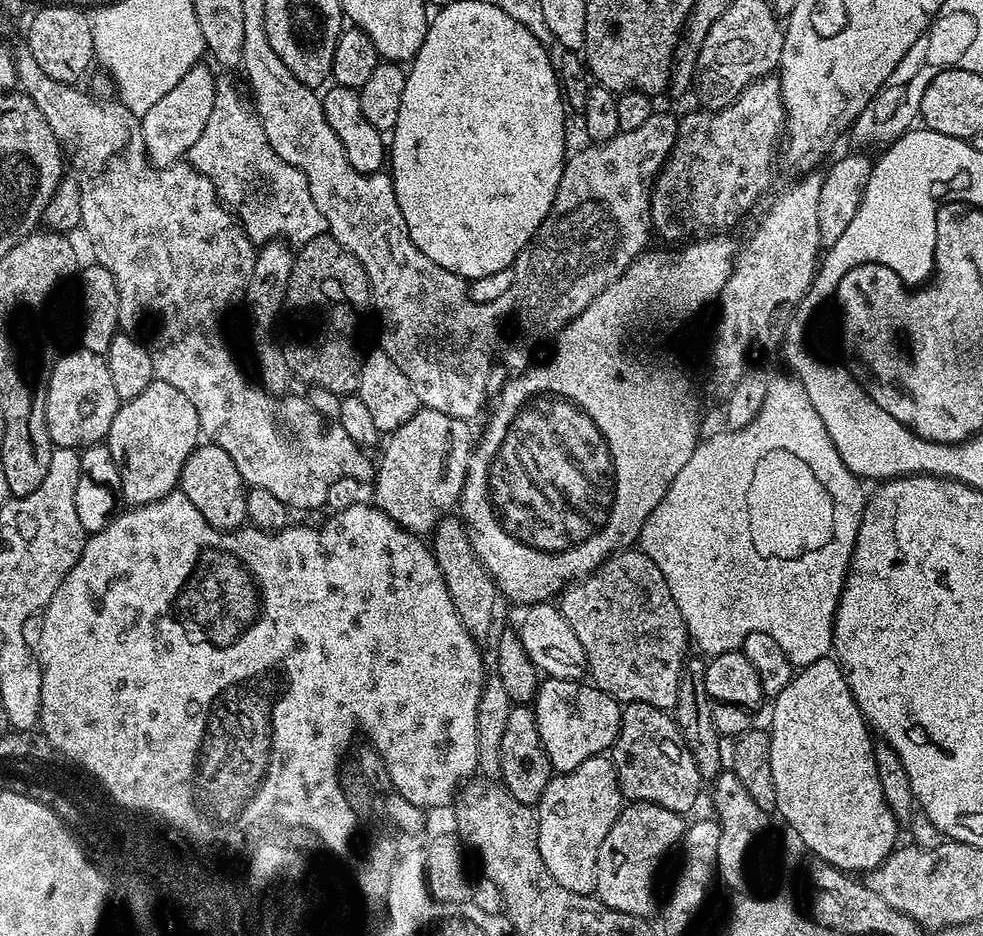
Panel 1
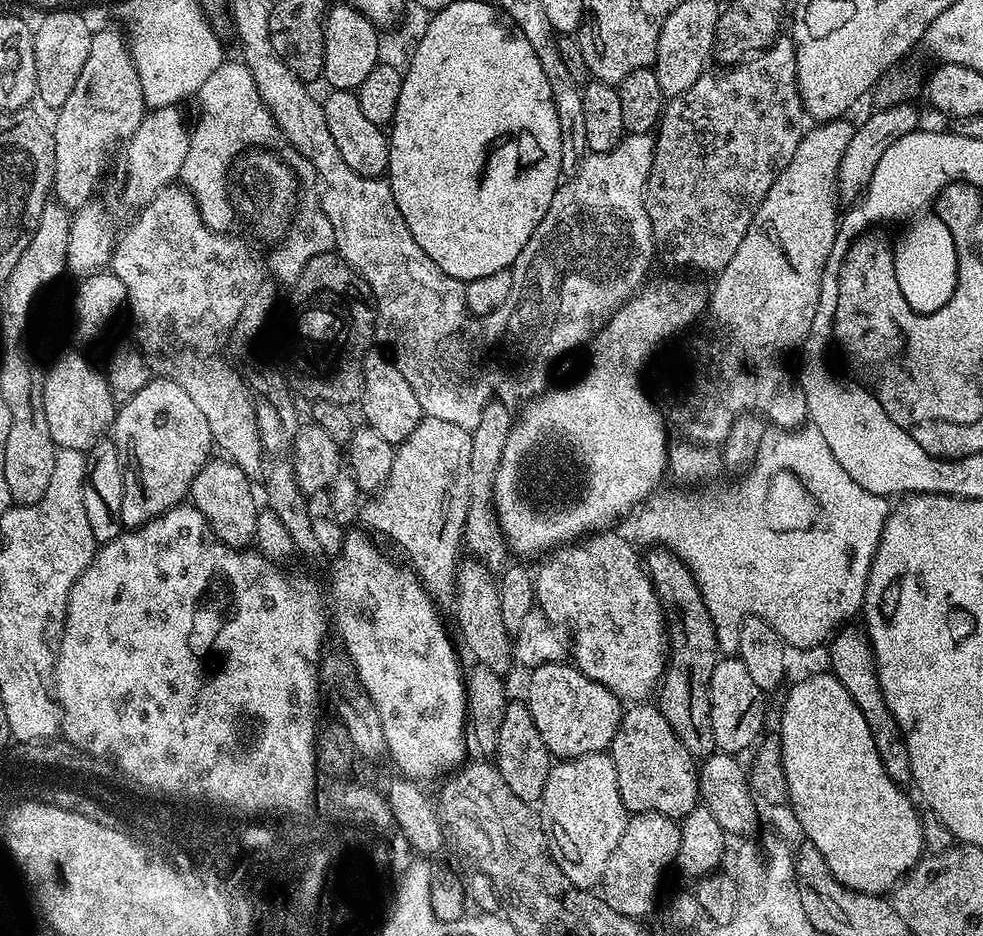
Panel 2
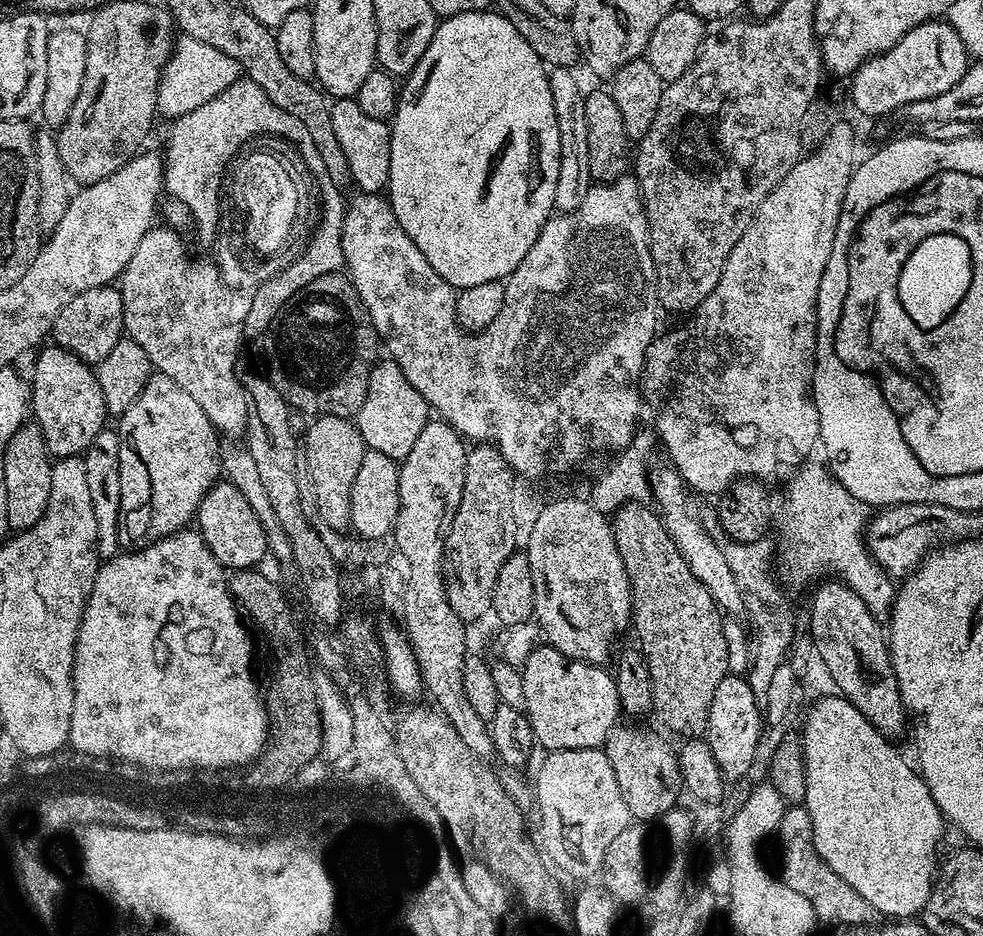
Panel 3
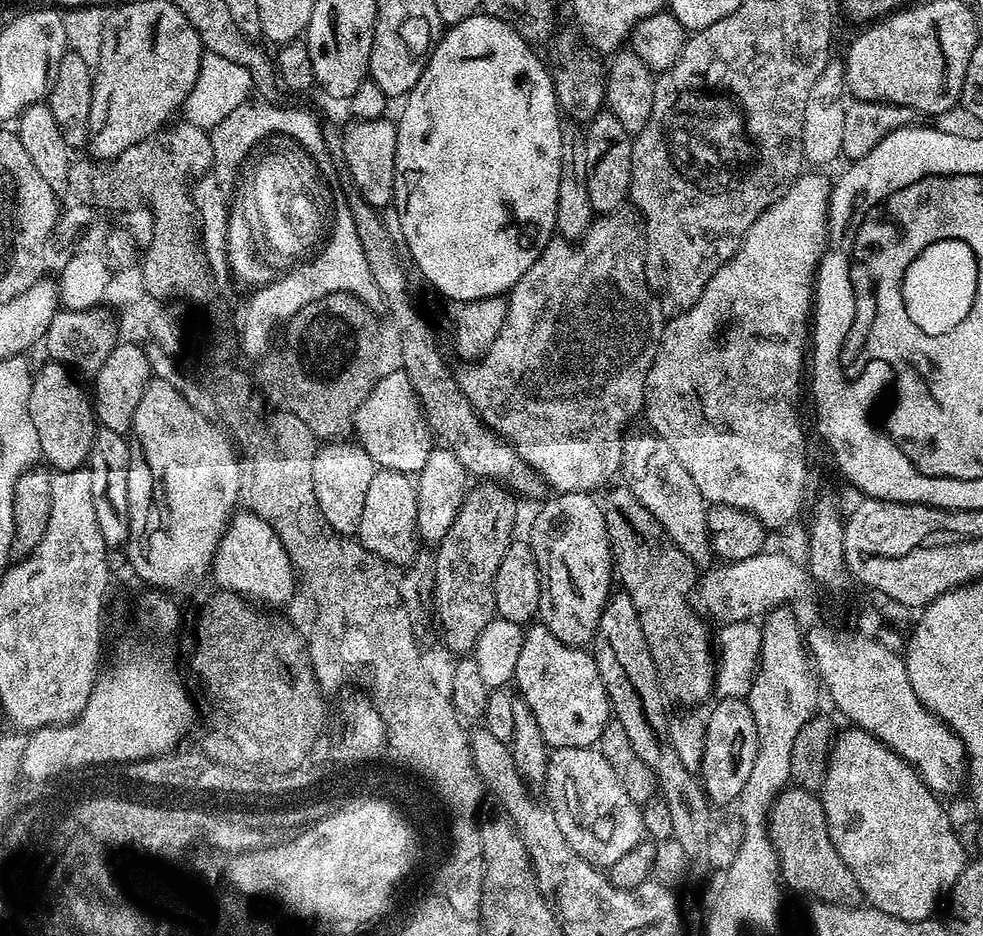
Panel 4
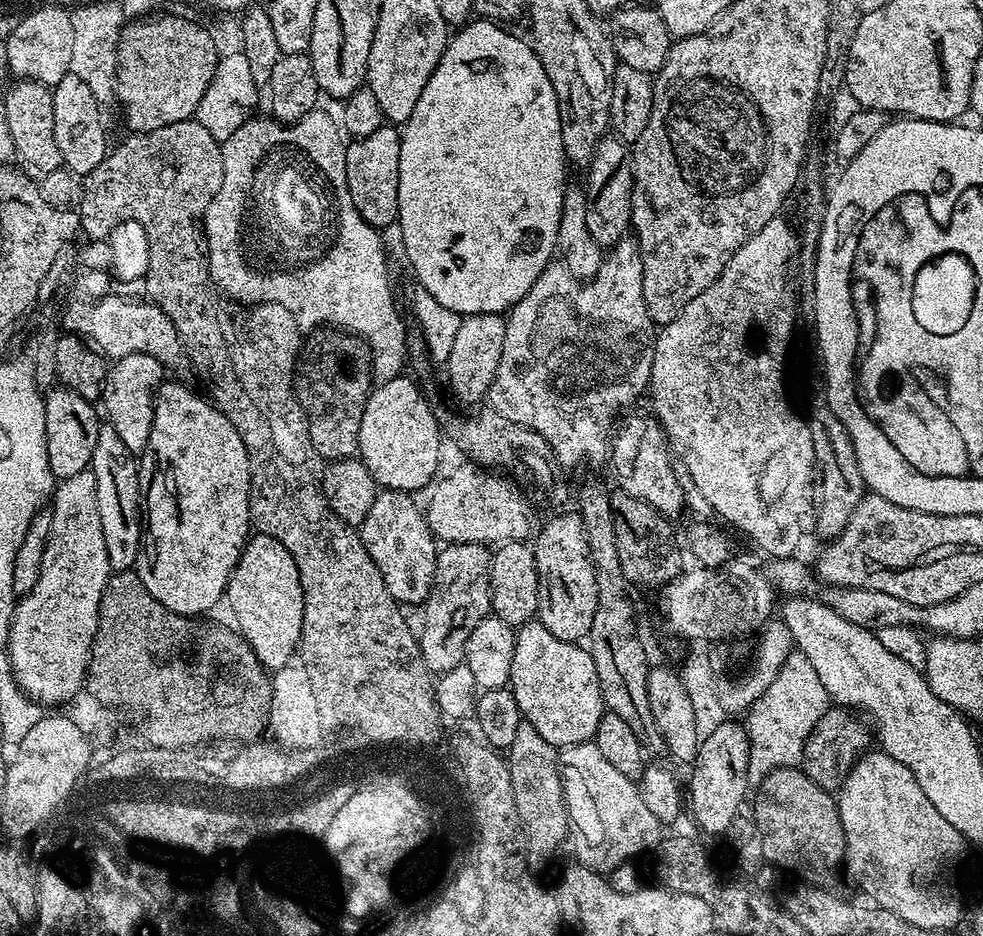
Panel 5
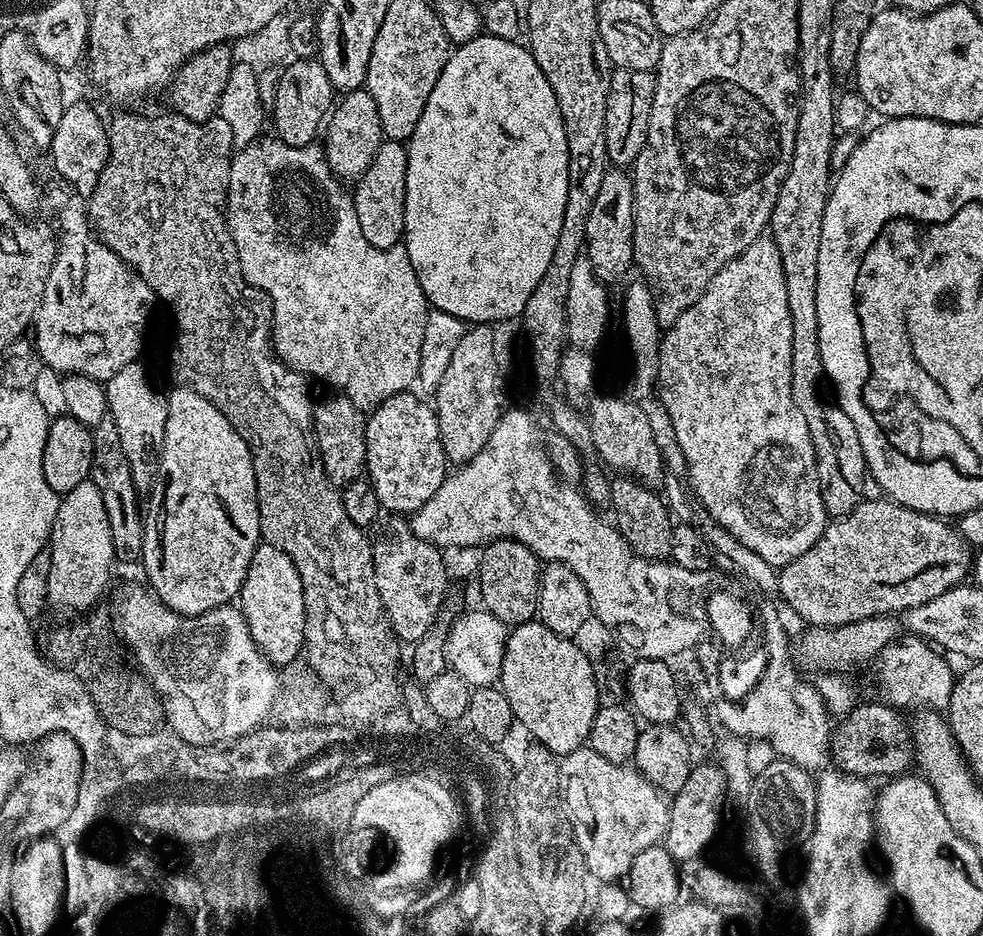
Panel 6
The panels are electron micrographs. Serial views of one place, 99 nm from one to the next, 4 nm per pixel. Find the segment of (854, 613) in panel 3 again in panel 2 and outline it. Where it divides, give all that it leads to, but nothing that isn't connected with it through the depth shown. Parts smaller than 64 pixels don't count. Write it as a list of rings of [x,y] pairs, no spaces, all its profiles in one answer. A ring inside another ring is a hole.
[[[841,629],[829,643],[830,670],[846,686],[847,692],[855,700],[855,704],[866,718],[867,725],[874,738],[878,756],[882,760],[883,769],[892,781],[898,786],[907,785],[912,778],[912,768],[909,766],[909,752],[906,750],[903,733],[896,720],[886,706],[884,695],[881,693],[880,683],[877,680],[875,660],[872,659],[871,645],[865,635],[859,630]]]

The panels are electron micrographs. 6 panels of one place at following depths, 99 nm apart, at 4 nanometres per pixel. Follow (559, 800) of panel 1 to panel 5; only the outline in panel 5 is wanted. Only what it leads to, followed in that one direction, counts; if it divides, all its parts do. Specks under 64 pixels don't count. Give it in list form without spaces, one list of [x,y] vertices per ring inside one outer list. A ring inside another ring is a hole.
[[[589,742],[587,744],[575,744],[569,748],[559,749],[558,752],[558,763],[560,765],[560,781],[564,787],[564,809],[568,812],[568,823],[570,825],[571,831],[574,833],[574,836],[577,836],[580,841],[576,844],[576,856],[575,859],[579,863],[583,864],[585,868],[592,868],[598,873],[601,874],[610,874],[616,869],[620,864],[629,863],[648,843],[655,841],[657,839],[658,833],[656,831],[661,831],[661,824],[659,821],[656,821],[654,814],[650,814],[650,810],[642,803],[642,798],[640,797],[640,790],[635,779],[628,777],[624,774],[621,774],[619,770],[610,766],[610,762],[606,762],[606,758],[602,758],[602,753],[598,750],[598,746],[594,742]]]

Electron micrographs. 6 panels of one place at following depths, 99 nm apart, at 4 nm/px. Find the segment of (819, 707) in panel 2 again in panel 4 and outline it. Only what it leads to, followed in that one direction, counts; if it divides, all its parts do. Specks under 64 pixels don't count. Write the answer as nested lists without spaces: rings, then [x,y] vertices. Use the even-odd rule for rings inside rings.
[[[848,726],[833,739],[822,789],[828,833],[842,862],[854,874],[857,889],[871,907],[898,919],[927,920],[933,915],[940,895],[956,883],[966,855],[952,829],[951,818],[938,801],[911,764],[865,729]]]

